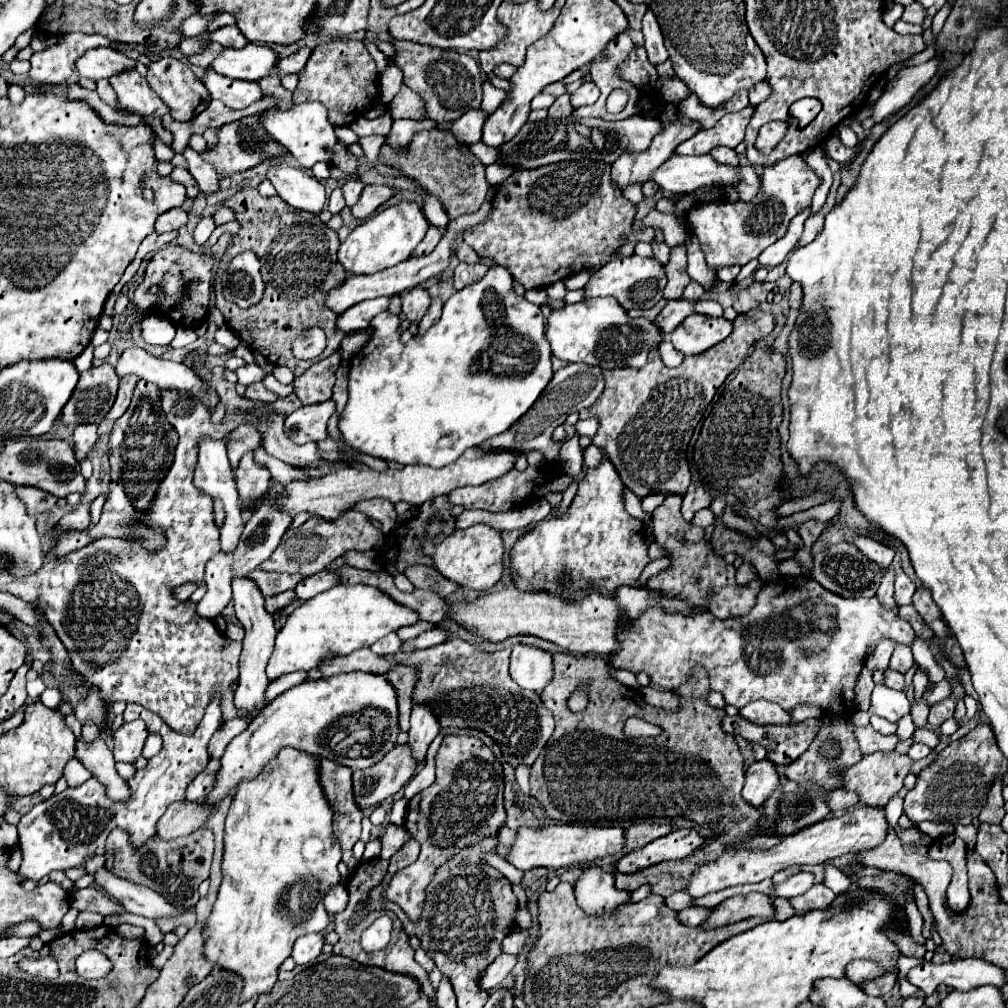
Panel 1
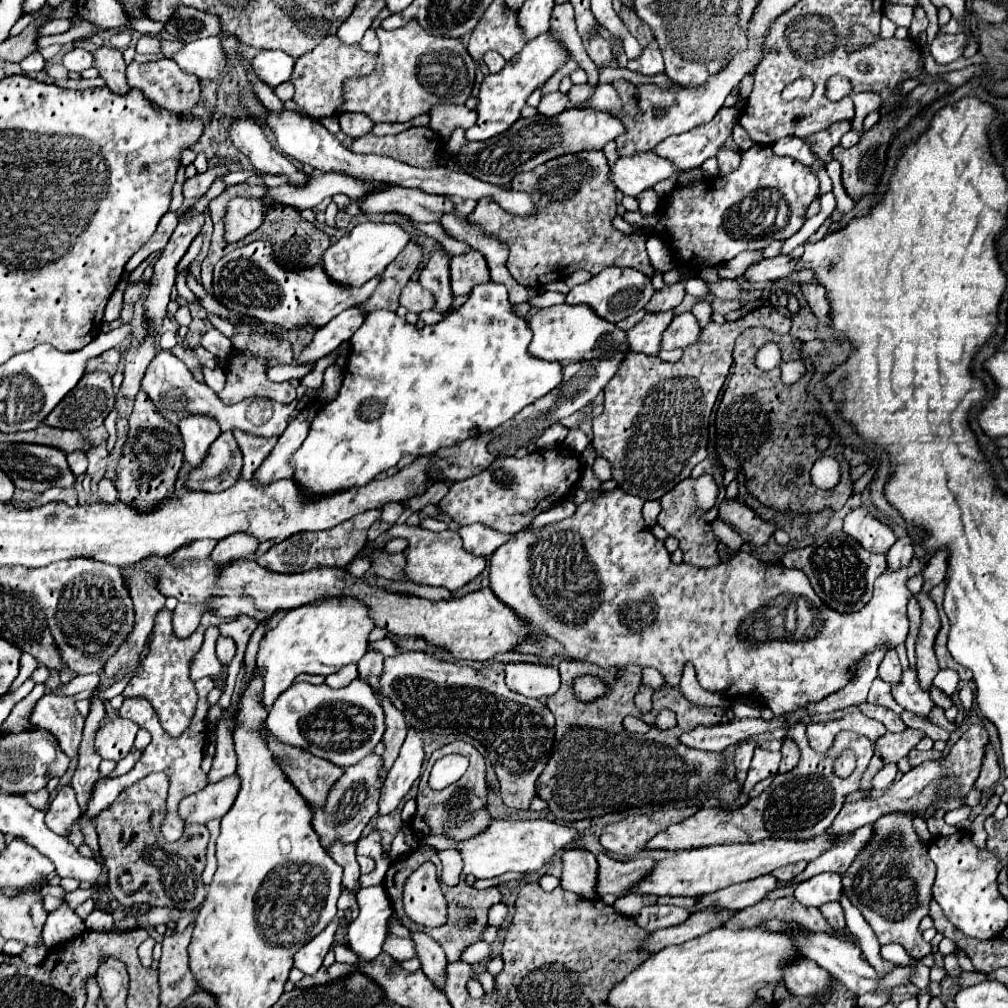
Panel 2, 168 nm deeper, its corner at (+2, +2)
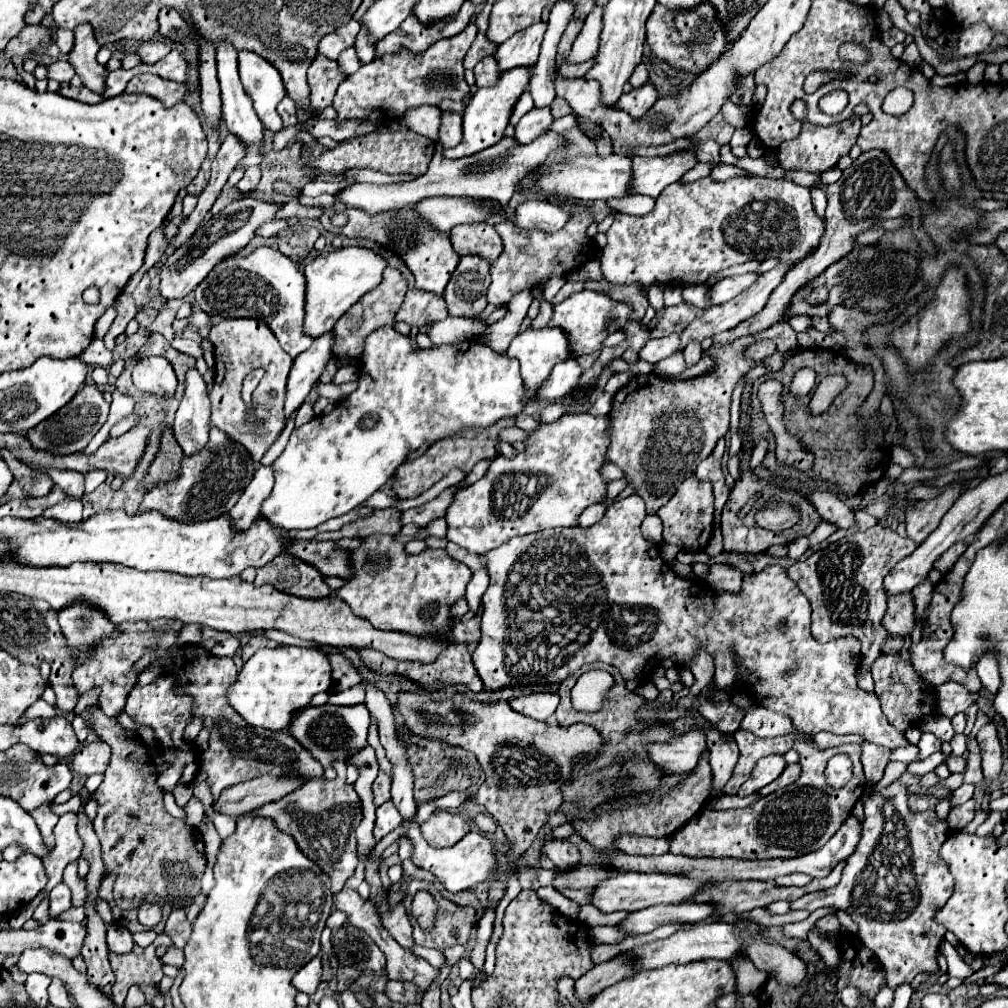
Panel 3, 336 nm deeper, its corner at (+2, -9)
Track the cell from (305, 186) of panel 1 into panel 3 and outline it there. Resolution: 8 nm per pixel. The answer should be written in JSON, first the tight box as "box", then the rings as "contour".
{"box":[217,42,263,148],"contour":[[[219,42],[217,76],[221,82],[225,128],[237,134],[247,148],[263,148],[263,124],[247,98],[237,72],[237,50],[229,42]]]}

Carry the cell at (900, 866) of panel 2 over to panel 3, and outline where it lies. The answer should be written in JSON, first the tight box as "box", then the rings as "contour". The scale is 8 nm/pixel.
{"box":[791,780,955,990],"contour":[[[899,780],[891,782],[887,788],[877,790],[877,786],[869,786],[867,794],[863,796],[865,806],[865,822],[863,822],[863,836],[857,844],[857,850],[847,858],[847,866],[843,870],[841,882],[823,892],[805,894],[803,898],[791,902],[791,910],[817,910],[823,906],[835,906],[845,910],[859,926],[857,936],[859,940],[875,952],[887,972],[887,986],[895,990],[901,984],[911,984],[913,978],[921,972],[933,974],[939,970],[937,954],[939,944],[945,938],[945,928],[935,922],[937,910],[947,904],[953,894],[955,880],[949,872],[949,866],[941,860],[939,848],[947,840],[947,820],[939,820],[935,812],[911,812],[907,806],[907,786]]]}

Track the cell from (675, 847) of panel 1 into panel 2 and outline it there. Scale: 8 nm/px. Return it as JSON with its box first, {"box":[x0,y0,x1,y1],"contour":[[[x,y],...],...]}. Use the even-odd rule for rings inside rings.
{"box":[647,723,873,851],"contour":[[[797,723],[791,727],[789,737],[797,741],[801,749],[801,759],[793,771],[787,771],[783,775],[775,775],[773,783],[769,785],[767,791],[763,791],[759,797],[751,799],[743,809],[737,811],[721,811],[721,809],[699,809],[695,815],[689,819],[671,825],[663,833],[657,833],[649,843],[647,849],[663,849],[663,851],[685,851],[685,849],[695,849],[695,847],[707,847],[715,843],[755,843],[761,839],[811,839],[815,835],[821,835],[827,827],[831,827],[835,815],[839,813],[843,805],[843,797],[847,793],[853,793],[859,789],[861,775],[871,761],[873,755],[873,743],[857,735],[853,731],[841,731],[835,739],[833,749],[827,753],[827,757],[821,757],[809,747],[807,741],[807,731],[805,723]],[[843,751],[853,751],[857,757],[857,767],[855,771],[847,777],[841,779],[835,775],[833,765],[837,757]]]}

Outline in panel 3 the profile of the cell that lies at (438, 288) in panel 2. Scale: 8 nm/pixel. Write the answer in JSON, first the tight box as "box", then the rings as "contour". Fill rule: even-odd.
{"box":[319,198,459,294],"contour":[[[335,198],[335,206],[333,208],[323,208],[323,216],[319,218],[319,222],[323,224],[323,228],[327,232],[333,234],[343,234],[347,238],[365,238],[365,240],[373,240],[383,248],[393,250],[395,254],[399,254],[405,262],[405,266],[413,272],[415,276],[415,286],[433,294],[443,294],[451,272],[455,270],[455,266],[459,264],[459,254],[453,250],[449,234],[447,232],[439,232],[433,226],[425,228],[423,226],[423,218],[411,210],[411,208],[401,208],[401,210],[387,210],[387,212],[379,212],[379,214],[369,214],[361,208],[349,208],[345,206],[339,198]],[[335,212],[347,212],[349,214],[349,224],[343,228],[335,228],[329,218]]]}

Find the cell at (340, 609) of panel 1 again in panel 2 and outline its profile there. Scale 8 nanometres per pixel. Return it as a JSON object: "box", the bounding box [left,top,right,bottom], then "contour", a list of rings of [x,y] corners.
{"box":[257,597,375,709],"contour":[[[323,597],[315,603],[287,611],[281,621],[263,637],[257,653],[257,665],[265,667],[263,703],[269,709],[273,701],[293,683],[299,673],[329,675],[349,663],[357,663],[367,651],[369,635],[375,629],[371,609],[355,597]]]}

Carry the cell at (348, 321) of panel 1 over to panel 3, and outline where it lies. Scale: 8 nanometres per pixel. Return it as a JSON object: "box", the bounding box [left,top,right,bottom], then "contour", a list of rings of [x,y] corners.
{"box":[283,334,333,422],"contour":[[[325,334],[323,338],[315,338],[311,348],[293,360],[291,372],[287,376],[287,394],[285,394],[285,410],[283,410],[285,422],[303,404],[309,390],[319,380],[319,374],[323,372],[327,358],[331,356],[333,356],[331,354],[331,334]]]}

